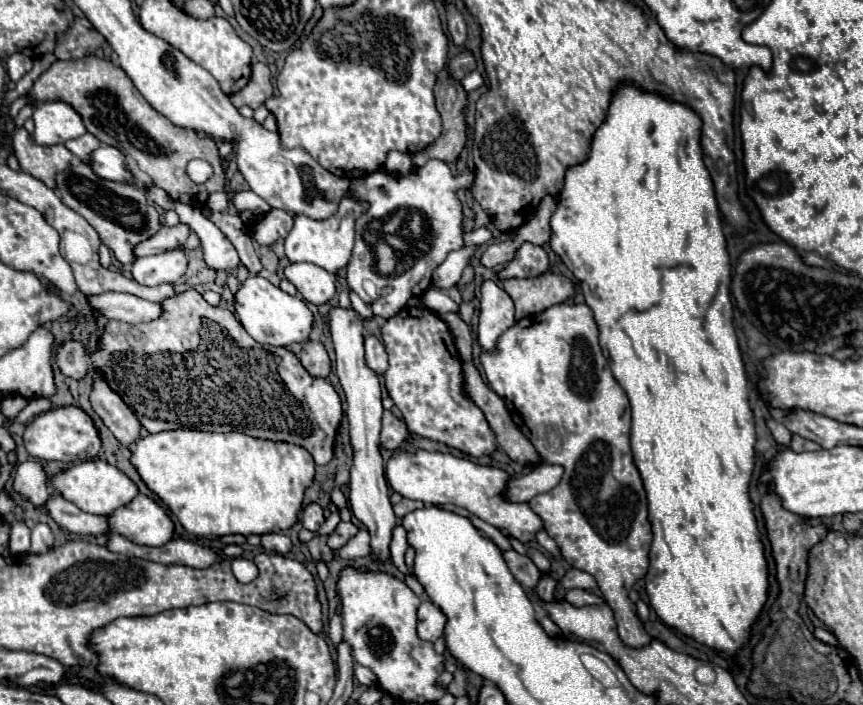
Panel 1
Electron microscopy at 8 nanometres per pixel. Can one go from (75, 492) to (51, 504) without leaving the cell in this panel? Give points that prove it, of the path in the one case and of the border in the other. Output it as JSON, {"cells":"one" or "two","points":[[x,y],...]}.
{"cells":"two","points":[[61,495],[62,498],[80,508],[82,512],[106,517]]}

